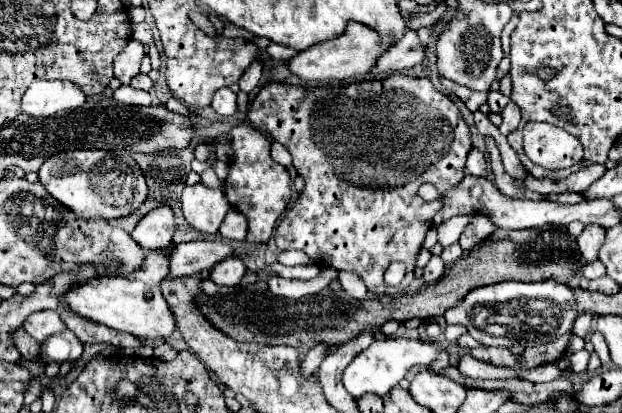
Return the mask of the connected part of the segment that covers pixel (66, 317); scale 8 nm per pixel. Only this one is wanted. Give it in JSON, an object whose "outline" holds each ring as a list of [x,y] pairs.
{"outline":[[[68,306],[62,308],[60,312],[60,318],[62,322],[68,326],[68,330],[72,330],[80,342],[84,344],[112,344],[112,346],[118,346],[118,348],[136,348],[140,346],[142,342],[128,334],[128,332],[118,332],[118,330],[112,330],[104,324],[98,324],[98,322],[92,322],[76,312],[72,312]]]}

